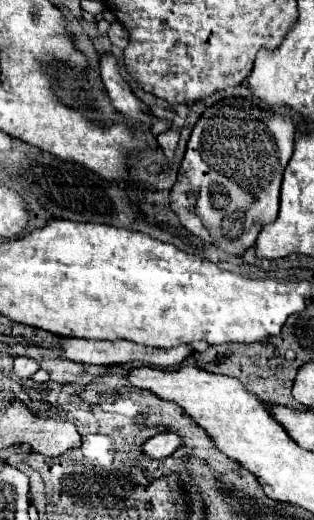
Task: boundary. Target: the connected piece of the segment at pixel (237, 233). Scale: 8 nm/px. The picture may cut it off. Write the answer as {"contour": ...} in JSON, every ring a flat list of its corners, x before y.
{"contour":[[230,102,214,104,200,116,180,162,178,180,170,192,170,208,180,218,182,226,204,242,234,256,242,256,254,246,260,230,276,220,282,172,294,150,294,124,290,118,272,116,250,102,238,104,244,108,232,108]]}

